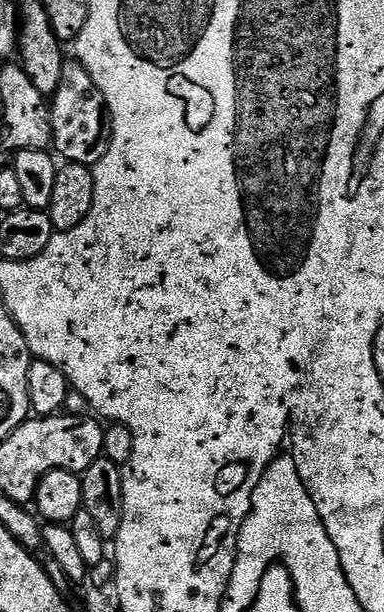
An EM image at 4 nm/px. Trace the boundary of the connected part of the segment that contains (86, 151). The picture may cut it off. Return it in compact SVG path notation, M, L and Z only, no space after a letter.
M70 60L63 67L63 79L59 79L59 87L51 94L49 118L53 128L52 148L58 154L61 152L66 162L92 167L103 159L109 146L105 100L80 61Z

